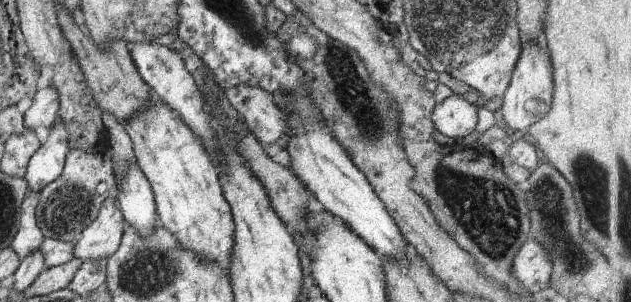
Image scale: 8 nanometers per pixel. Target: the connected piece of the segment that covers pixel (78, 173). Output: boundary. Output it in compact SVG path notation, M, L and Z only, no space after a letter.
M70 150L62 174L39 193L35 218L44 238L56 238L64 242L77 241L82 232L96 219L101 205L114 186L113 164L108 150L98 153Z

